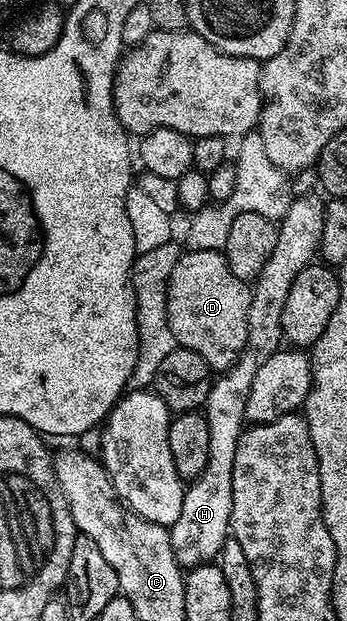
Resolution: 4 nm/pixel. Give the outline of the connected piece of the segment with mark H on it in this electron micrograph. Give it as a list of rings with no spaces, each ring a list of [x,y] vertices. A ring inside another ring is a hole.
[[[318,193],[292,197],[282,221],[278,223],[277,244],[265,268],[254,279],[247,321],[247,343],[238,360],[212,381],[205,403],[205,417],[209,424],[209,460],[205,472],[184,489],[181,516],[169,528],[175,559],[180,566],[190,568],[218,559],[231,528],[233,512],[233,460],[237,460],[237,444],[245,429],[245,404],[253,388],[257,368],[269,360],[284,341],[281,312],[289,288],[297,280],[297,272],[316,261],[321,244],[321,228],[325,224],[325,202]],[[219,378],[219,379],[218,379]]]

